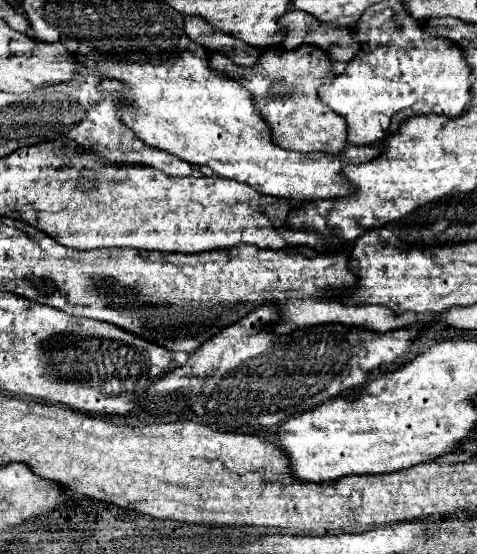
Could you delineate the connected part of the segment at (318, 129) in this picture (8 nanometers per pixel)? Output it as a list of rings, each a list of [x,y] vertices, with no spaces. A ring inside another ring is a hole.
[[[266,49],[262,55],[271,57],[269,60],[258,59],[255,66],[240,71],[228,71],[230,63],[226,55],[210,53],[210,67],[216,73],[224,73],[226,77],[242,83],[252,93],[252,103],[260,113],[260,117],[268,123],[270,139],[278,147],[298,153],[308,151],[322,151],[330,155],[340,153],[346,147],[346,121],[340,115],[336,115],[330,107],[320,103],[320,99],[316,97],[316,89],[322,83],[334,79],[326,53],[316,49],[316,57],[302,57],[294,61],[284,61],[276,53],[288,53],[288,51]]]

